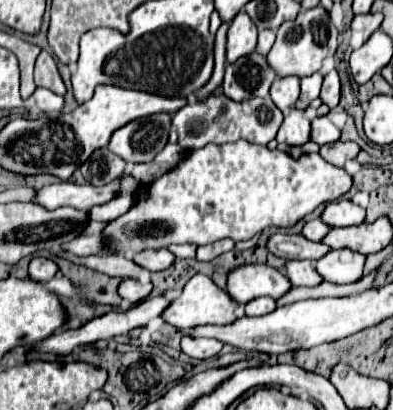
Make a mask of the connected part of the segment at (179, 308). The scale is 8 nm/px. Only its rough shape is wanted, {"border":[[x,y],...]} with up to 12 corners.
{"border":[[195,274],[161,312],[177,330],[231,324],[235,302]]}

